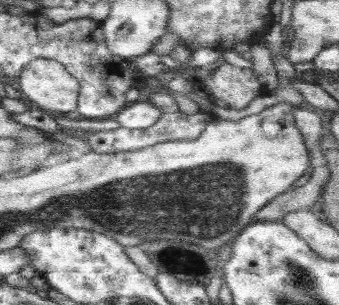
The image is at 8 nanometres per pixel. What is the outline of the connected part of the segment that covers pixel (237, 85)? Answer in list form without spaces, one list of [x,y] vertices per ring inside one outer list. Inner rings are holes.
[[[228,62],[222,63],[205,79],[195,83],[205,89],[204,94],[222,99],[230,109],[246,107],[262,91],[261,82],[250,68],[240,68]]]

